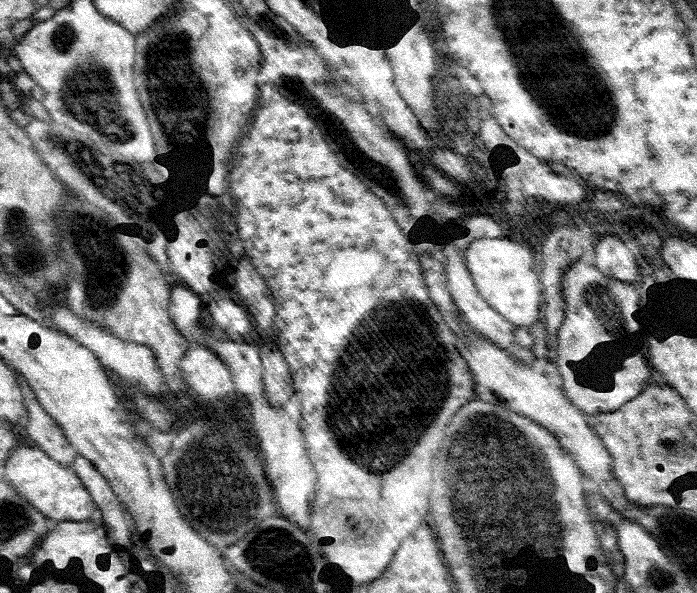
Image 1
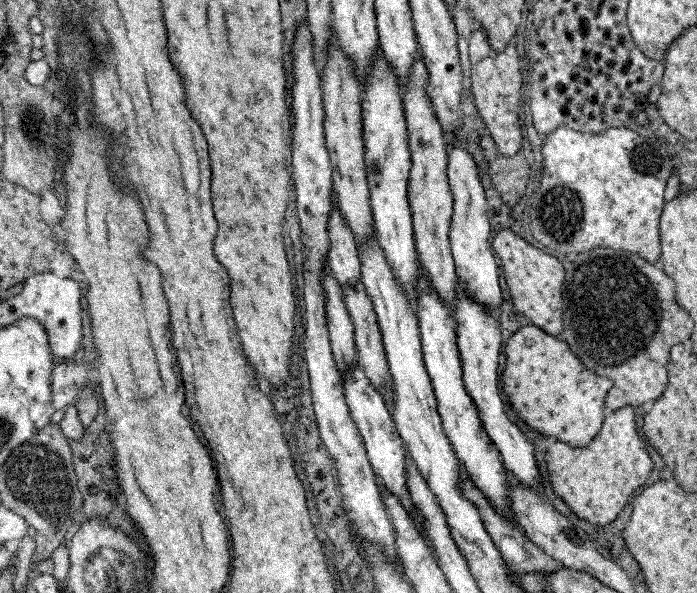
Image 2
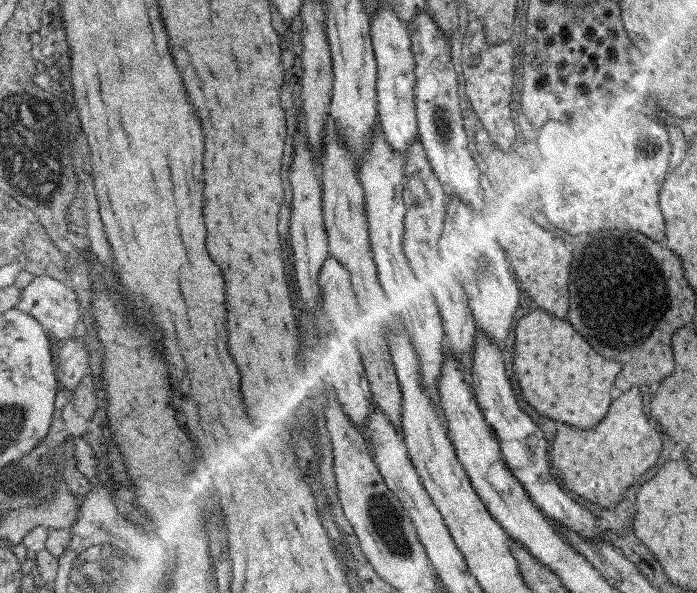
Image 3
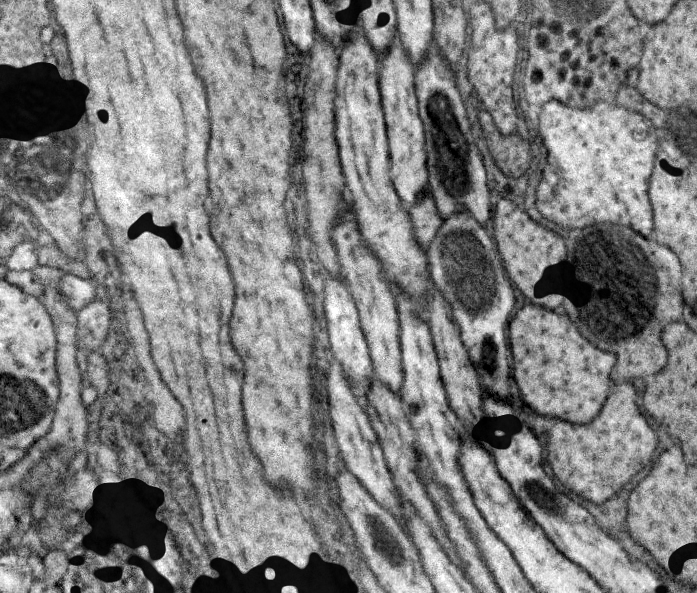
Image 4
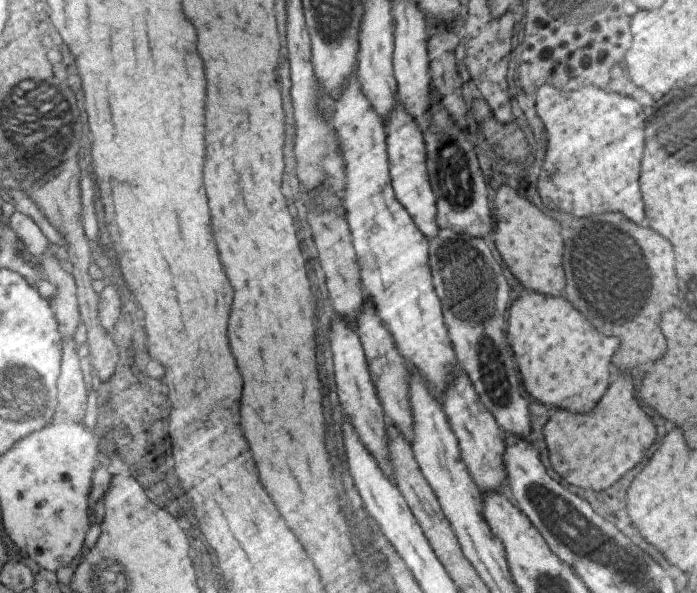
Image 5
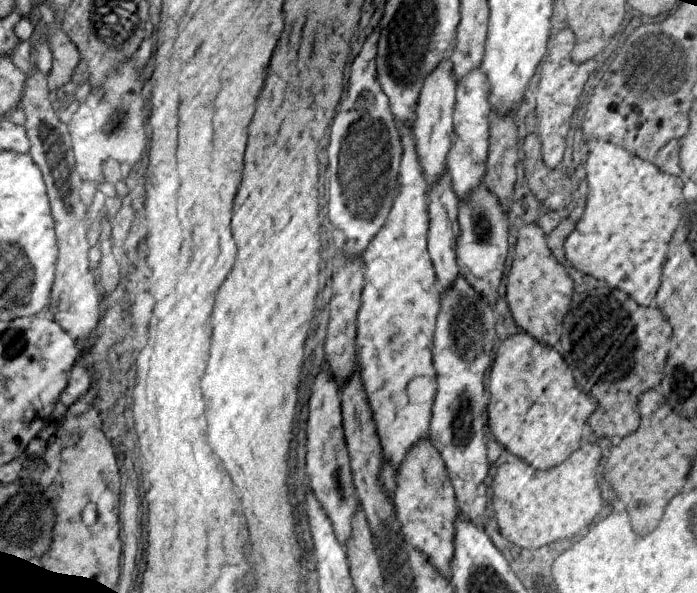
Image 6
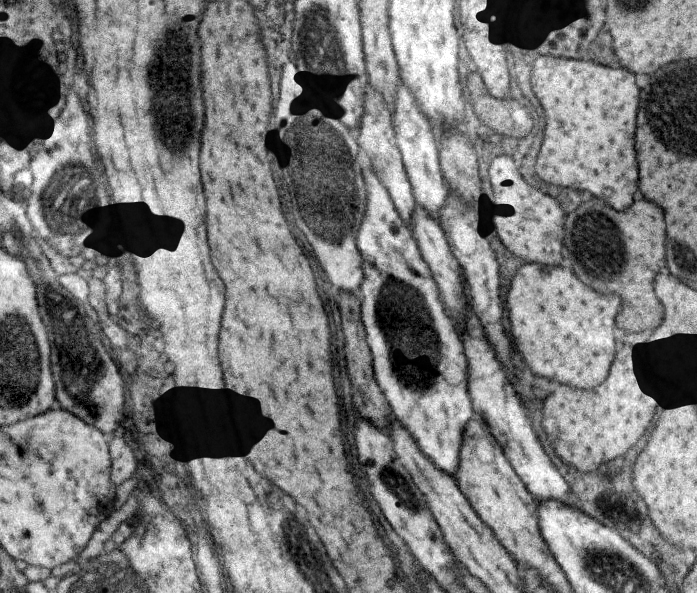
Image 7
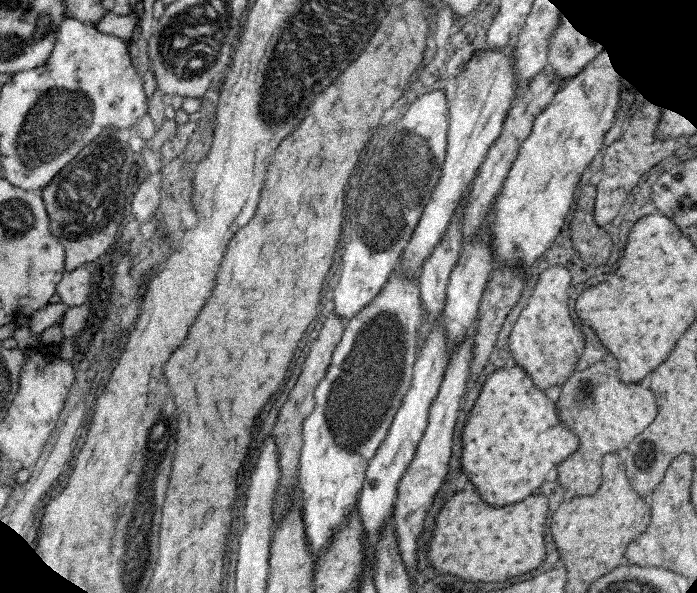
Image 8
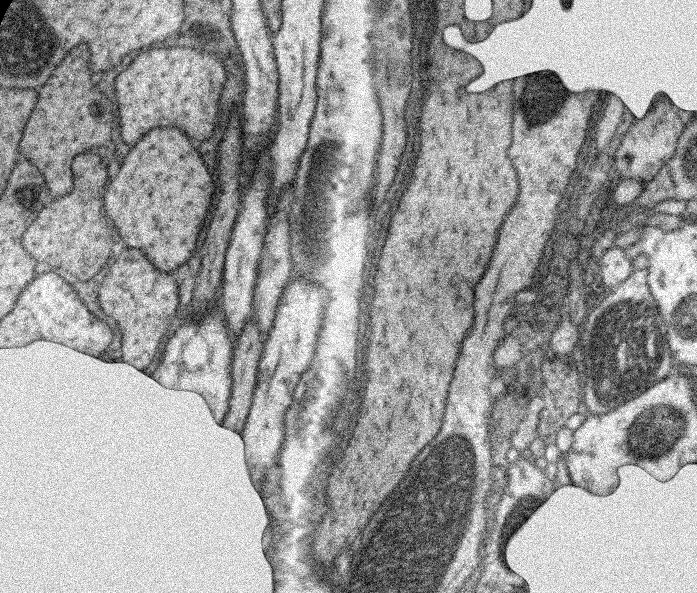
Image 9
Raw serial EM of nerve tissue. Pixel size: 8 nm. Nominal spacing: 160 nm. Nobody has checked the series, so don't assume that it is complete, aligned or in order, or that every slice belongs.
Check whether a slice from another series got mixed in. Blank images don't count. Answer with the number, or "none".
1

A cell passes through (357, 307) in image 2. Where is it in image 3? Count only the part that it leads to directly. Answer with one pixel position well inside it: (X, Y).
(374, 352)

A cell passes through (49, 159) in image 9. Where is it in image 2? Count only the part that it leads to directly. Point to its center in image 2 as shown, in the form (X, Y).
(688, 424)

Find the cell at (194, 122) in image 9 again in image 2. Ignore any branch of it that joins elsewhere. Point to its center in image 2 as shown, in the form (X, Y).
(595, 481)

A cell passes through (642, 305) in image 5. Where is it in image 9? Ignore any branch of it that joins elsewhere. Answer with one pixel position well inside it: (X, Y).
(72, 233)

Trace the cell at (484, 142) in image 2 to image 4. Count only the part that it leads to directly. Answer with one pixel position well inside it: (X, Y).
(511, 155)

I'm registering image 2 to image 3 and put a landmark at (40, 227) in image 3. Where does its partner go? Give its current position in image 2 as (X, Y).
(46, 221)

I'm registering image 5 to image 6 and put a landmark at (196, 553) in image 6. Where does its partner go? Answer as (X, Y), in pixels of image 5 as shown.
(283, 587)

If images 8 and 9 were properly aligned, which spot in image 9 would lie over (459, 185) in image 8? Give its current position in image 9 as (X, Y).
(250, 431)

